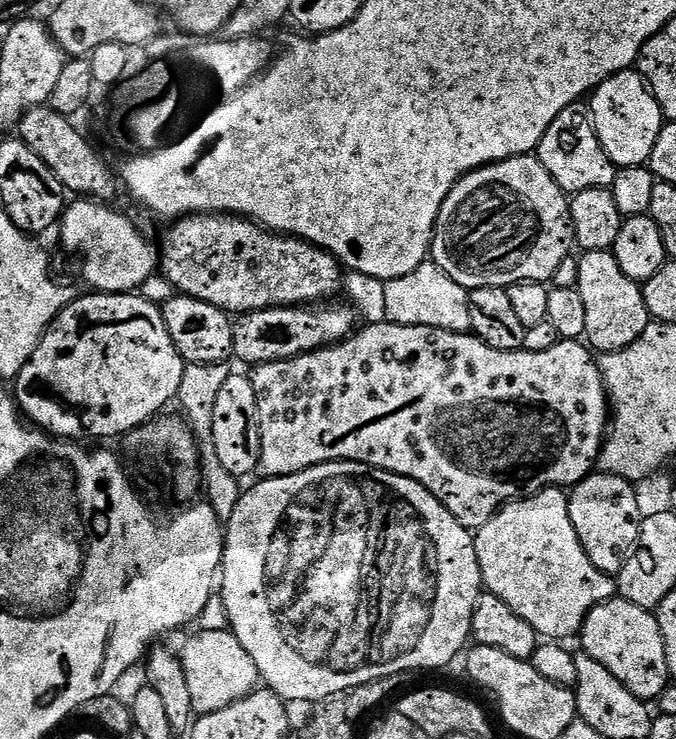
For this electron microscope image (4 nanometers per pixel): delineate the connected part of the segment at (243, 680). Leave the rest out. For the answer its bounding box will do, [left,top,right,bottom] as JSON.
[182,630,260,714]

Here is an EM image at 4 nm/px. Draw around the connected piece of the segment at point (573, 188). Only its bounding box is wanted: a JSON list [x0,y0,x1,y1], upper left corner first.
[534,102,618,194]

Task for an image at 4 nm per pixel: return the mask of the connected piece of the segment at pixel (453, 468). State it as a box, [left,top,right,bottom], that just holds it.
[250,323,610,530]

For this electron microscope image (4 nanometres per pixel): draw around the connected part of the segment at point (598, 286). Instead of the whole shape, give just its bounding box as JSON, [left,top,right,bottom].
[576,251,650,354]

